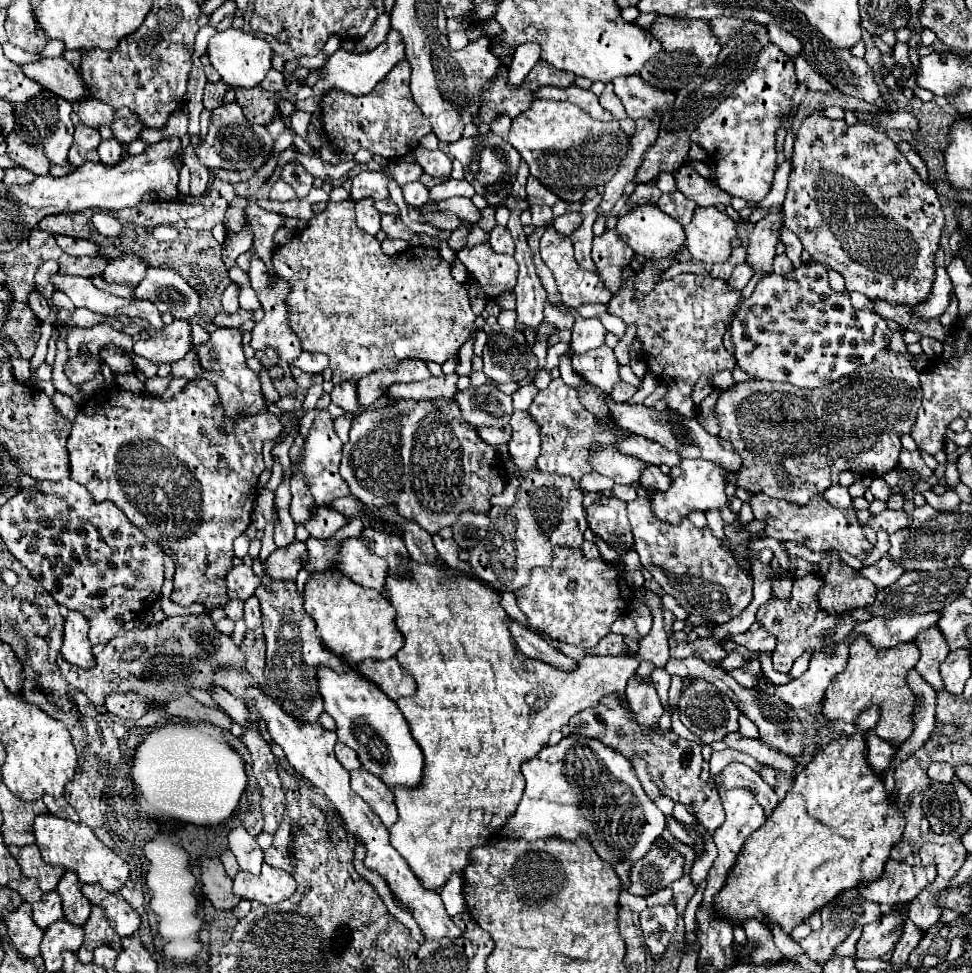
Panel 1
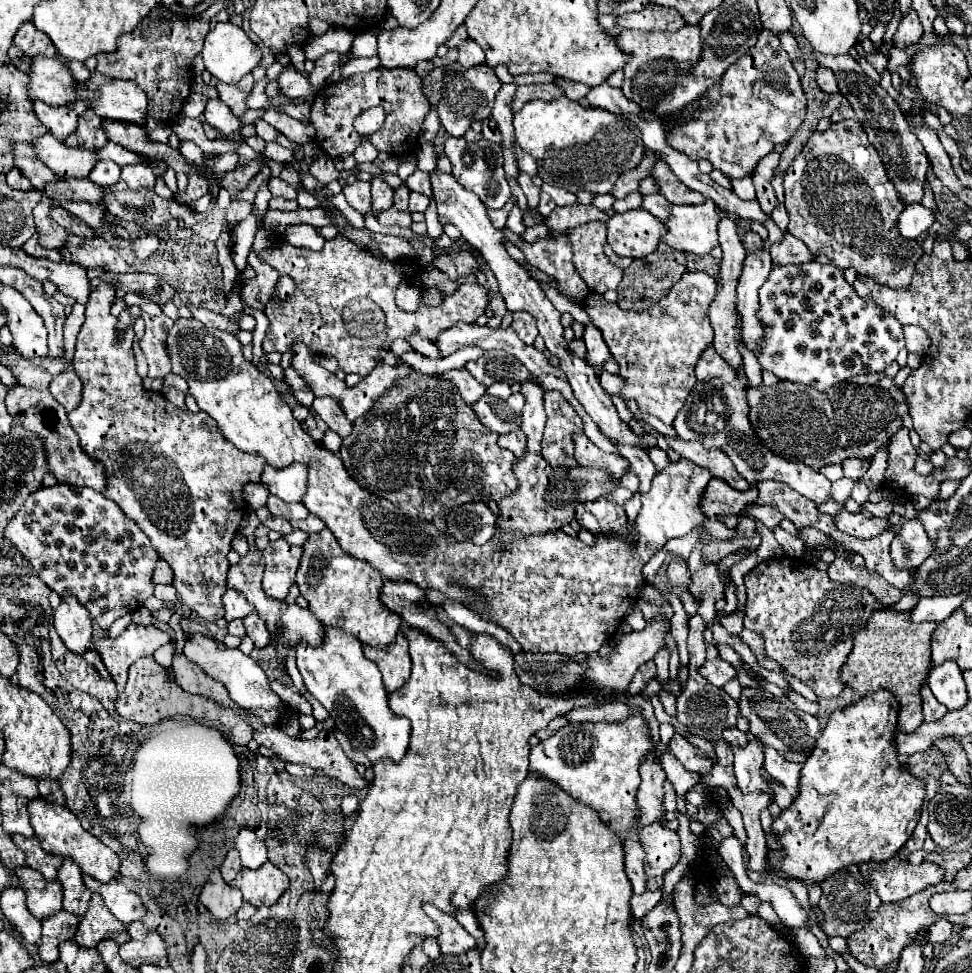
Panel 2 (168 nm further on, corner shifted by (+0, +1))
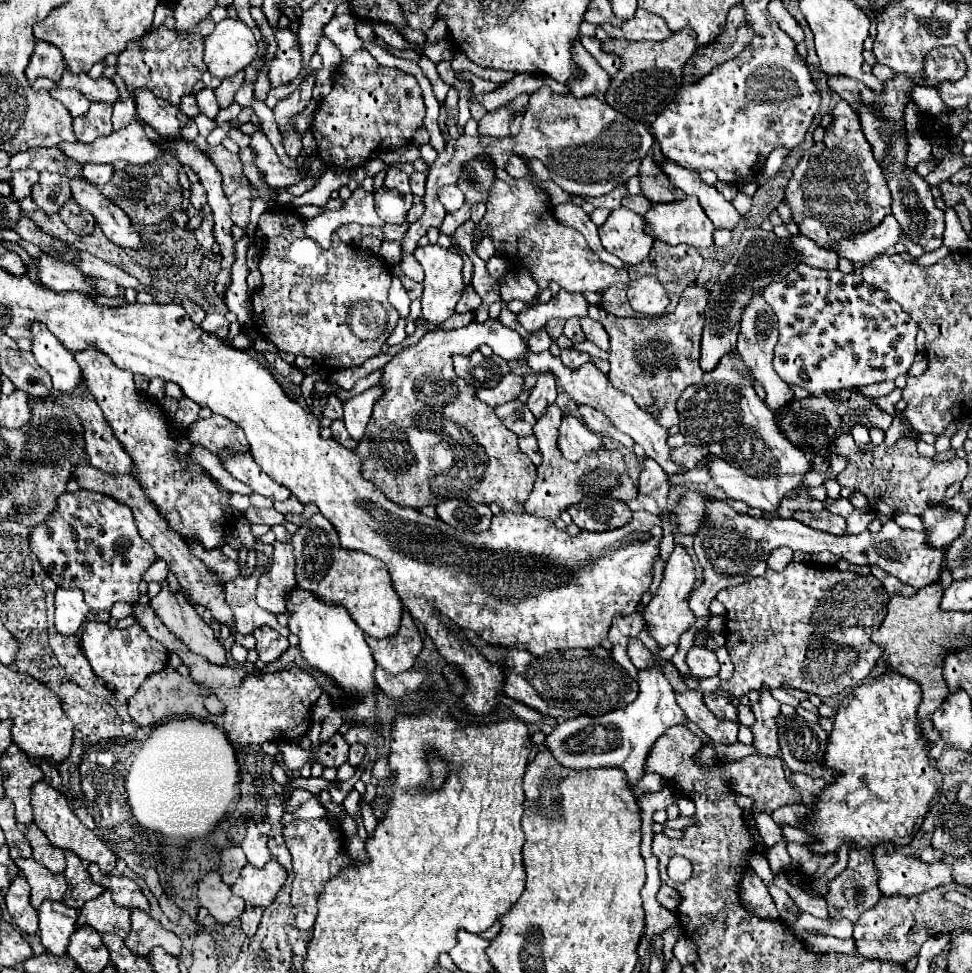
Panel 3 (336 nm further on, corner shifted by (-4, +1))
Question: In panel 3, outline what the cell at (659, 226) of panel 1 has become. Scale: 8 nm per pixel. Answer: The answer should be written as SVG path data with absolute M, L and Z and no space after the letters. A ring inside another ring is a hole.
M627 207L611 211L607 221L599 227L603 247L617 255L625 265L641 263L653 245L653 237L643 231L643 217Z

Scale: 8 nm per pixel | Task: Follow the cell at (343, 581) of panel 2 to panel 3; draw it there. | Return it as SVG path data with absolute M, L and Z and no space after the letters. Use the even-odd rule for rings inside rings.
M321 513L307 519L291 537L291 543L297 561L295 579L301 589L315 593L325 603L343 605L351 619L369 637L383 639L399 631L403 603L391 585L391 575L387 573L387 565L383 565L383 561L361 551L343 549L335 527Z

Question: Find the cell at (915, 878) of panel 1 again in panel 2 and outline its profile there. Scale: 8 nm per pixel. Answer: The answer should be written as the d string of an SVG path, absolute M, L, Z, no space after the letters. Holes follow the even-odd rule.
M895 857L883 863L863 863L861 873L875 887L883 903L903 901L913 893L943 881L943 869L939 865L927 861L911 865L909 861L899 861Z

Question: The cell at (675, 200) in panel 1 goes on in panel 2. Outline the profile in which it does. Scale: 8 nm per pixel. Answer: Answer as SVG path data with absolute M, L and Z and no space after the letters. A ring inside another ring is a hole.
M645 195L643 197L643 209L647 209L651 215L655 215L661 221L667 221L667 217L671 217L671 203L661 195Z

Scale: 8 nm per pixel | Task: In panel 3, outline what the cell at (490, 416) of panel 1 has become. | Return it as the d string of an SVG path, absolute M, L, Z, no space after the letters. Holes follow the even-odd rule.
M511 401L507 405L495 407L497 417L503 421L503 425L517 433L519 437L527 437L533 435L533 425L535 425L535 417L533 413L527 409L527 405L523 405L521 401Z

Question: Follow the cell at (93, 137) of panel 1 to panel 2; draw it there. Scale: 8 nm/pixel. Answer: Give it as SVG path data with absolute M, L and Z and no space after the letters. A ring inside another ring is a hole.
M91 109L79 115L79 125L73 135L65 139L67 147L73 149L103 149L107 143L107 135L101 129L101 117L97 117Z

